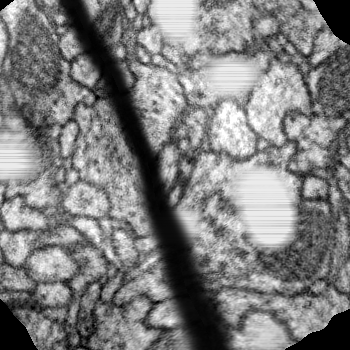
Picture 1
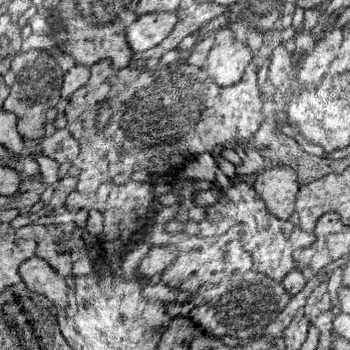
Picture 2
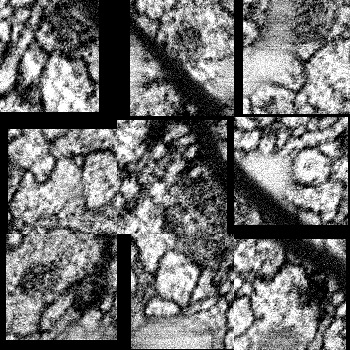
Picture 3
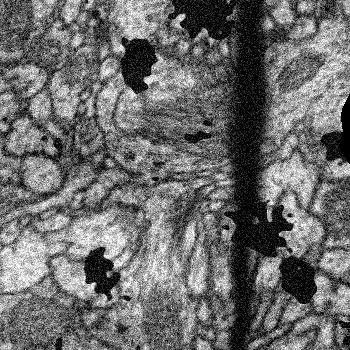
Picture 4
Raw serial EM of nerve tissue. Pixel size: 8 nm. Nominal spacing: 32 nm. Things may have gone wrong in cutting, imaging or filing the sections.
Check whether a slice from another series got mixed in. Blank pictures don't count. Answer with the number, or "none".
none

